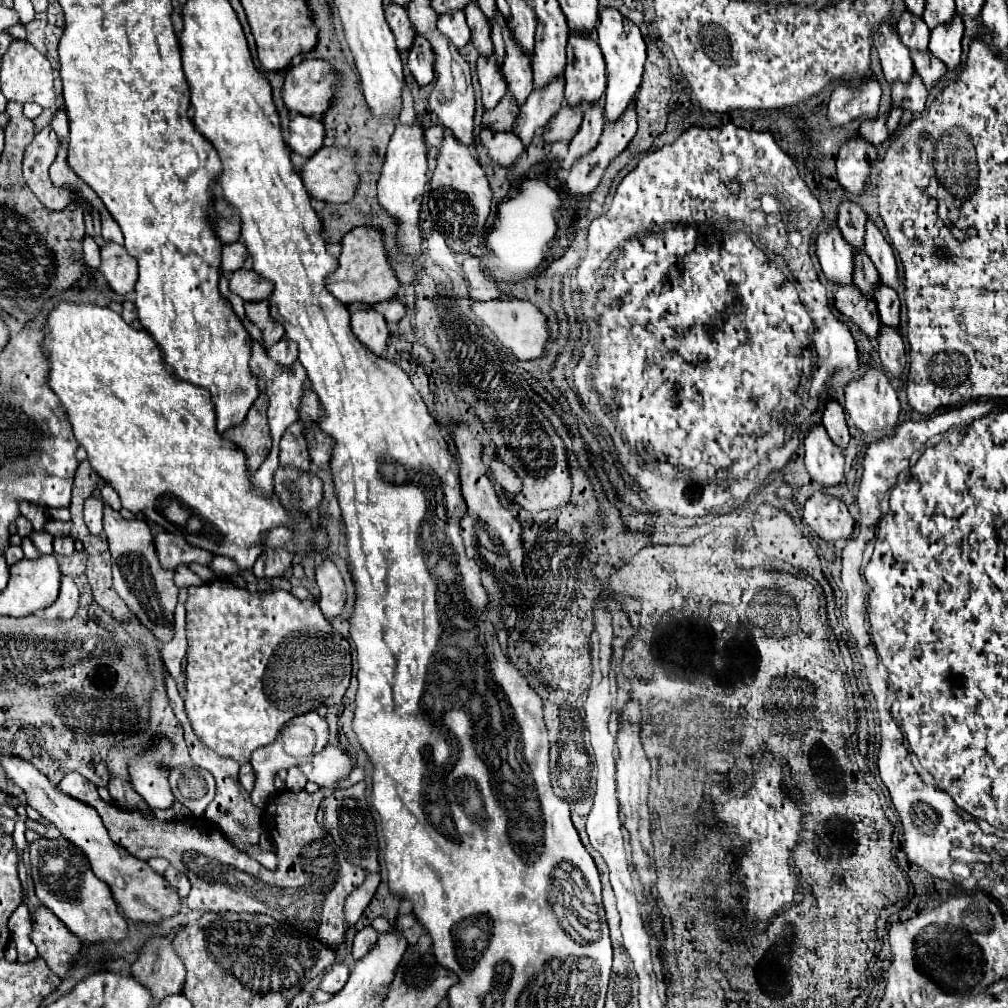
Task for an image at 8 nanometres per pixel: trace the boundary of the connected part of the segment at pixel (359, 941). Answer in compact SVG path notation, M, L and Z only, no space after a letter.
M371 925L361 929L353 941L353 957L361 959L365 953L369 953L369 949L373 949L375 943L377 943L377 931Z

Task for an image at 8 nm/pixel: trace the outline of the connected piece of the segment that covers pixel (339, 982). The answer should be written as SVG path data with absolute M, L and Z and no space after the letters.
M335 963L325 971L321 979L321 989L327 993L337 993L343 989L347 977L349 977L349 967L345 963Z

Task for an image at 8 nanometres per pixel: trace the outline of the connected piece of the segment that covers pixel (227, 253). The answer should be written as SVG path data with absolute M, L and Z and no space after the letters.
M237 241L237 243L229 243L229 245L223 245L223 259L221 259L221 269L225 273L233 273L237 269L243 267L245 259L249 257L247 253L247 247Z

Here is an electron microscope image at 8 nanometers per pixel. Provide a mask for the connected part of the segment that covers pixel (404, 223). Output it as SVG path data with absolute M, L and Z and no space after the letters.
M397 123L395 133L391 135L389 147L387 147L387 157L383 163L383 173L377 183L379 191L379 203L381 207L391 213L393 217L399 219L399 243L409 253L413 259L421 255L421 229L419 229L419 209L421 209L421 199L425 193L427 185L427 147L425 147L425 135L423 135L423 125L413 123Z

